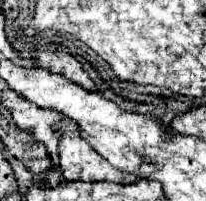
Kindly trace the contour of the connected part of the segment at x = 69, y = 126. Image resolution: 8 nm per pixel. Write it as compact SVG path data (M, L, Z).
M63 117L61 121L57 121L57 131L61 133L59 137L59 171L67 181L113 181L113 183L131 183L135 181L135 175L123 173L119 169L115 169L107 159L99 157L99 153L81 137L79 129L75 127L75 123L67 117Z

